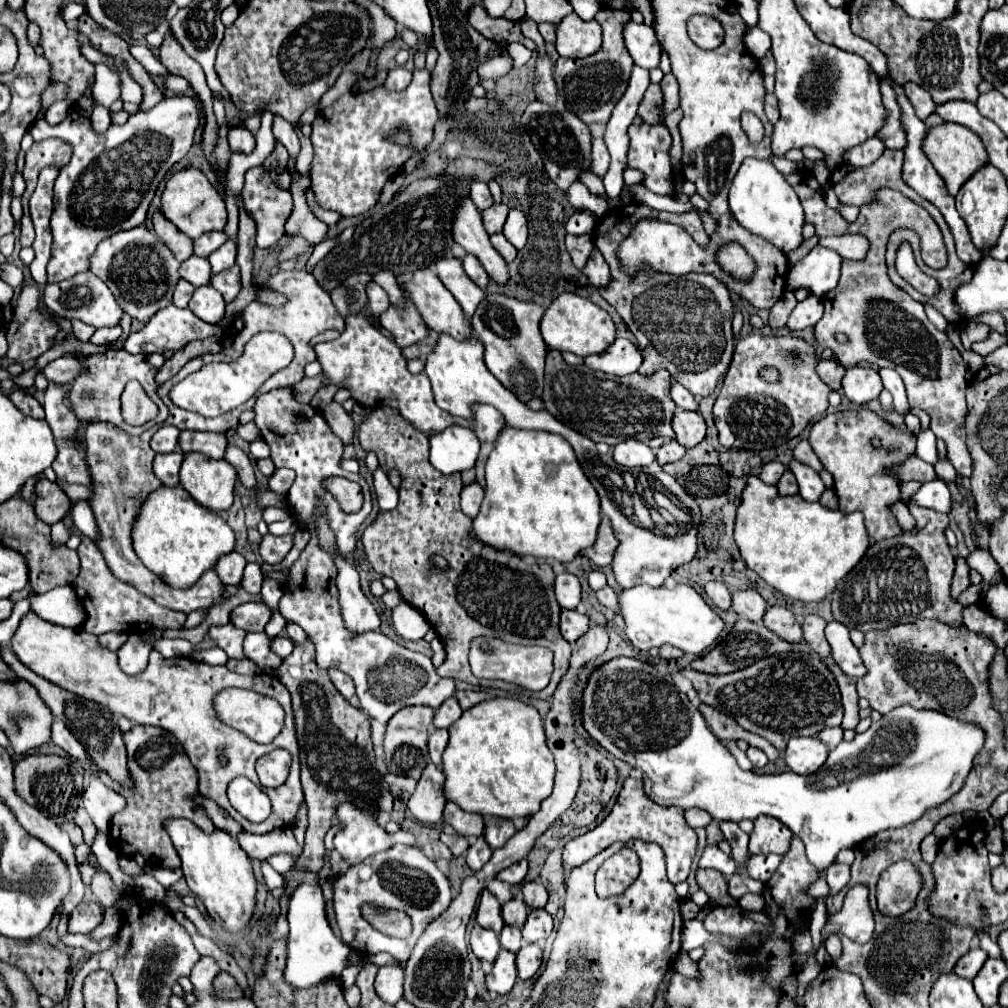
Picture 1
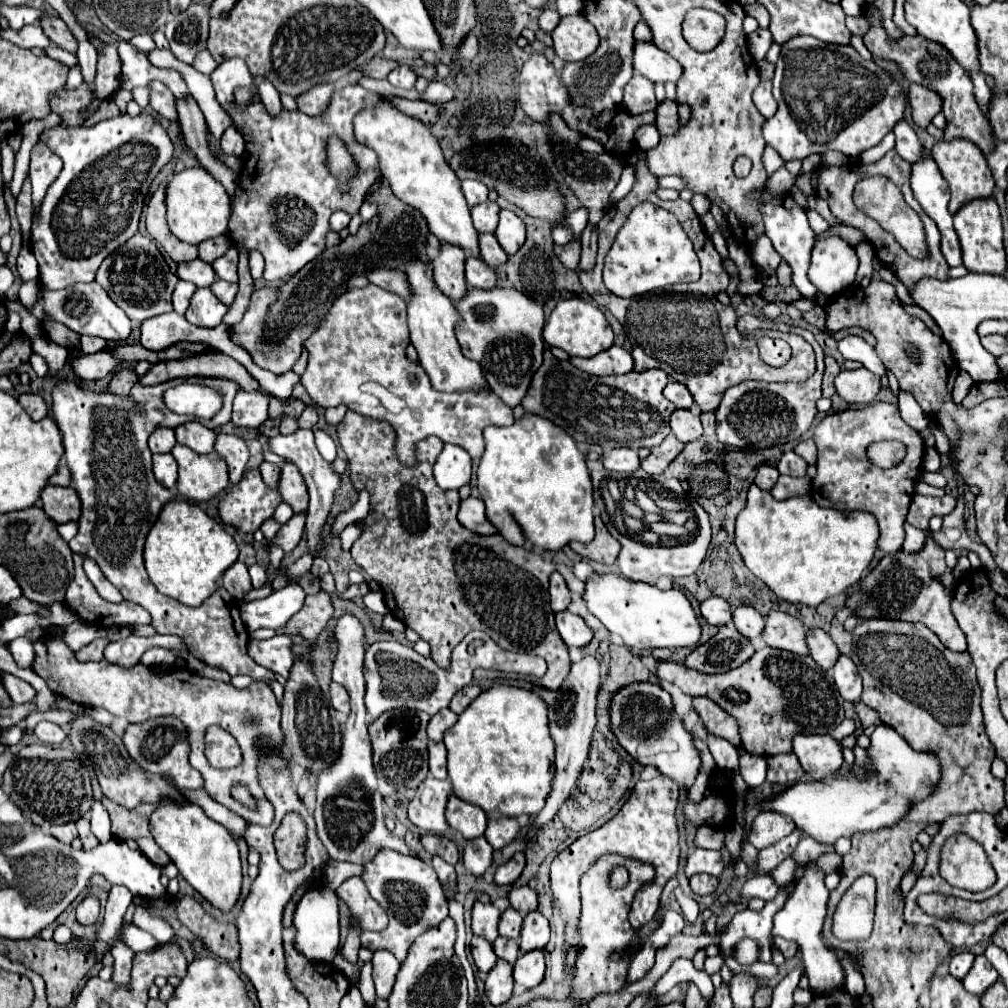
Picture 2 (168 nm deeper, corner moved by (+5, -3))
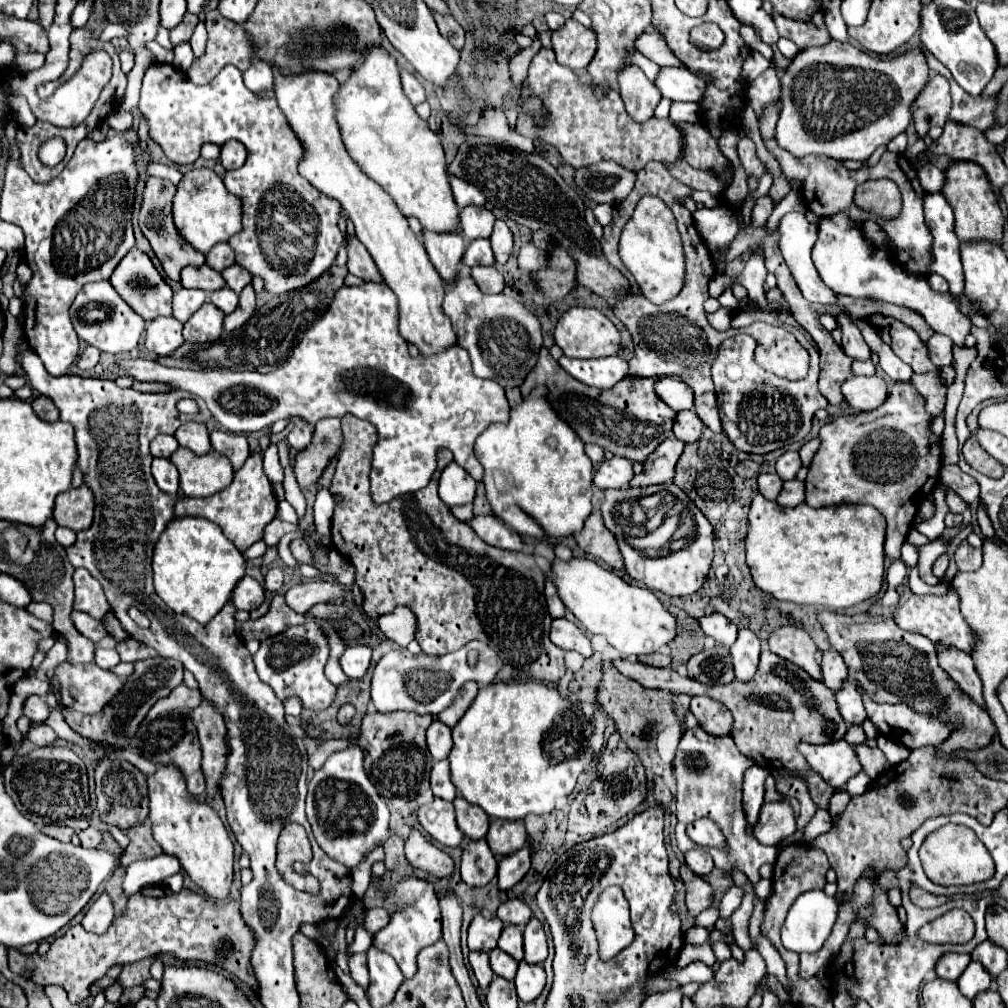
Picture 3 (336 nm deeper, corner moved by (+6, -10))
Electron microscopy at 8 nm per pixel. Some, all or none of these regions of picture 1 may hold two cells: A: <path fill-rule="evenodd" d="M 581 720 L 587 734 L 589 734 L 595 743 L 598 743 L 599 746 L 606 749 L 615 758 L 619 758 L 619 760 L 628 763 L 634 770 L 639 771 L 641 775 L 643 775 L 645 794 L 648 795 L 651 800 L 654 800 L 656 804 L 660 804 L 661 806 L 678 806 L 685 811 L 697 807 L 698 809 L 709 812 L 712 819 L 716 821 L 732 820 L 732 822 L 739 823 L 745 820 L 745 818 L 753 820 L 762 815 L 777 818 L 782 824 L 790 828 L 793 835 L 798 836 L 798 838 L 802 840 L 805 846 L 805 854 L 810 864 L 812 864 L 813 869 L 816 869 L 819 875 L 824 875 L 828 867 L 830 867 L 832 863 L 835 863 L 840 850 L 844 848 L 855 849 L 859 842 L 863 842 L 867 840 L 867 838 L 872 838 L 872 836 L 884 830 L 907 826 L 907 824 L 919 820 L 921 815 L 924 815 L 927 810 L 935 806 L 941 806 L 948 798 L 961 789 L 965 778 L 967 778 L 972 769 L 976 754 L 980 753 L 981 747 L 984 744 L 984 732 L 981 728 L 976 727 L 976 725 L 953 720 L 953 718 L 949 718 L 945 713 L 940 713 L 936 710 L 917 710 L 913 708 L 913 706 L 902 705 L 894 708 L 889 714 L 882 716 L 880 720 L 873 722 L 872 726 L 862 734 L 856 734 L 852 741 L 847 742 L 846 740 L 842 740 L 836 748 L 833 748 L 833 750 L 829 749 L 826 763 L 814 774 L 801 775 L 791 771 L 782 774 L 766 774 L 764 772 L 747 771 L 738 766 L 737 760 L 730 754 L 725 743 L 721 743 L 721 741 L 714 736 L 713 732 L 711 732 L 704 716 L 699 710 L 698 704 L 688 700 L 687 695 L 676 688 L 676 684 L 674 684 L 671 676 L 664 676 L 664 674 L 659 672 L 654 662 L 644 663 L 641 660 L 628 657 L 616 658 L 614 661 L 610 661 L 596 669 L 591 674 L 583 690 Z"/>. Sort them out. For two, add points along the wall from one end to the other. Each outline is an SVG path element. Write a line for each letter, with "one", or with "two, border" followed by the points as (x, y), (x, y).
A: one

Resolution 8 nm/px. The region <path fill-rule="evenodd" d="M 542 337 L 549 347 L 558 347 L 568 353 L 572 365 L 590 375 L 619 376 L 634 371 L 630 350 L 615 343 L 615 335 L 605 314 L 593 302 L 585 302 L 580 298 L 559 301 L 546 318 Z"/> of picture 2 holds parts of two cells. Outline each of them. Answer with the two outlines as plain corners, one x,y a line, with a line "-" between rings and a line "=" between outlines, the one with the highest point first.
580,298
559,301
546,318
542,337
549,347
558,347
570,357
593,357
615,343
615,335
600,307
=
614,343
606,351
588,358
570,357
572,365
595,376
619,376
634,371
634,360
630,350

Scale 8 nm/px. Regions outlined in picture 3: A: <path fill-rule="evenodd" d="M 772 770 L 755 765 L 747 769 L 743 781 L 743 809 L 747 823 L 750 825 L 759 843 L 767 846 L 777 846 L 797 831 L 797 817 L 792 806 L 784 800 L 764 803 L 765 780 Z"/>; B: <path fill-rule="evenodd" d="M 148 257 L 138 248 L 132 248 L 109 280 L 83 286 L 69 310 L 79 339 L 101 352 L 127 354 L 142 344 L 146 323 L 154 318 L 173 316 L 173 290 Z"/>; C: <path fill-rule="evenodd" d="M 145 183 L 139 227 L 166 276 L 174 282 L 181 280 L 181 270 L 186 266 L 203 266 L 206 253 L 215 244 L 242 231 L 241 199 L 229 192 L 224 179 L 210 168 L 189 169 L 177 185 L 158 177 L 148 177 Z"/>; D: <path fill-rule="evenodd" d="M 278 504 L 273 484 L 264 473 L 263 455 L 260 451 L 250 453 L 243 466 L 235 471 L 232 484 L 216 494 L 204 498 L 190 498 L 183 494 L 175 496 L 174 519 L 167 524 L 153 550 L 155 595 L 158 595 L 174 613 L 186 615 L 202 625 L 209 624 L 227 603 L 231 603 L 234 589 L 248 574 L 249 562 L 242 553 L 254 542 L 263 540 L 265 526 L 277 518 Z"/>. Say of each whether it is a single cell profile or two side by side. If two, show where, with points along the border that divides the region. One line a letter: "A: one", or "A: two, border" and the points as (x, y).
A: two, border (765, 803), (760, 809), (755, 825), (751, 828)
B: two, border (109, 280), (117, 293), (146, 322)
C: two, border (177, 185), (172, 198), (173, 224), (188, 243), (205, 254)
D: two, border (174, 519), (192, 515), (209, 519), (241, 553)

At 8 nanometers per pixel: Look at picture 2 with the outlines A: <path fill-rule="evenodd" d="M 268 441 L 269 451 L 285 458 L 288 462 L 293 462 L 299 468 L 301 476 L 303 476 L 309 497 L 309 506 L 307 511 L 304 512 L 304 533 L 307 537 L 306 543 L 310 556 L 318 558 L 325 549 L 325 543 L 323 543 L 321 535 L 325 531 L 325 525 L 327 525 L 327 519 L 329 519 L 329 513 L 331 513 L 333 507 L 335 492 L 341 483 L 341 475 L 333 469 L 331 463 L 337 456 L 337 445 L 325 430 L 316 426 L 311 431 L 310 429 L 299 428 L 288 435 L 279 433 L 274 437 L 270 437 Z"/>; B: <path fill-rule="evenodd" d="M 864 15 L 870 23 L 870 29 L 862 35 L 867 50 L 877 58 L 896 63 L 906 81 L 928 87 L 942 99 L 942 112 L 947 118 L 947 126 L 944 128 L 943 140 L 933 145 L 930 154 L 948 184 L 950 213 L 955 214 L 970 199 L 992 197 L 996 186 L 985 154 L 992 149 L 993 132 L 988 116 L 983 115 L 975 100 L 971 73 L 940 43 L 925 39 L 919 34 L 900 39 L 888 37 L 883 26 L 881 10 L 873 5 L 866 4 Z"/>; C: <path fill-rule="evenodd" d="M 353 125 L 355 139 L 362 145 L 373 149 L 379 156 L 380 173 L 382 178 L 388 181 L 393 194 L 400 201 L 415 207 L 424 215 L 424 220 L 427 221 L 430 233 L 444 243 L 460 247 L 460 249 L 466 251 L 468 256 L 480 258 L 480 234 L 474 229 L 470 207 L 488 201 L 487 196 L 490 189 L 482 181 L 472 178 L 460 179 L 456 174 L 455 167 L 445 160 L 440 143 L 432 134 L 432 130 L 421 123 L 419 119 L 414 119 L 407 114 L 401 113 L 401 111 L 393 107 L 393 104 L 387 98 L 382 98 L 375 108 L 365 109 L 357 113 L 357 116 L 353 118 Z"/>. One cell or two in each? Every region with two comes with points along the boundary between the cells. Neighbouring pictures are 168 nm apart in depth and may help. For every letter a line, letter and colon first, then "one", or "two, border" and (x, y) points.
A: two, border (312, 429), (316, 449), (324, 458), (330, 461)
B: two, border (943, 140), (956, 137), (966, 138), (984, 154)
C: two, border (462, 179), (461, 189), (464, 199), (470, 206)

